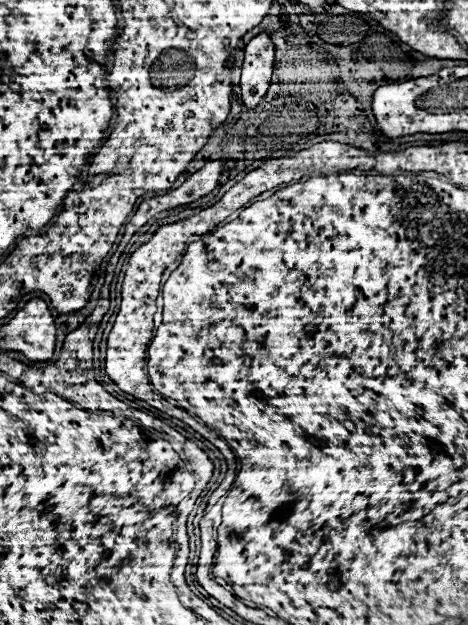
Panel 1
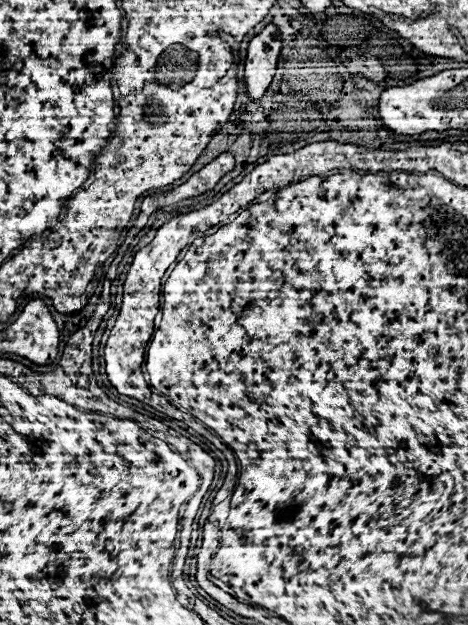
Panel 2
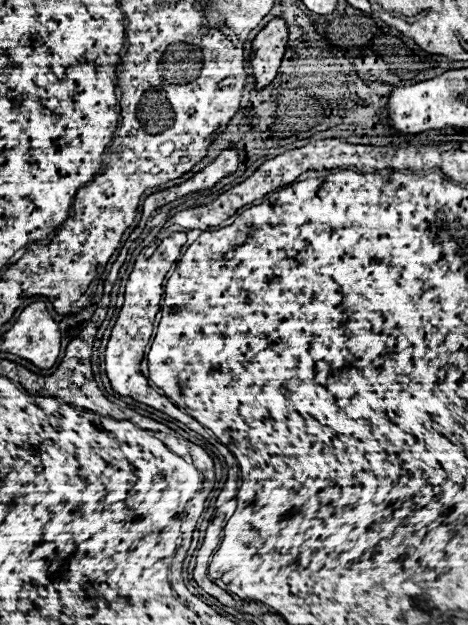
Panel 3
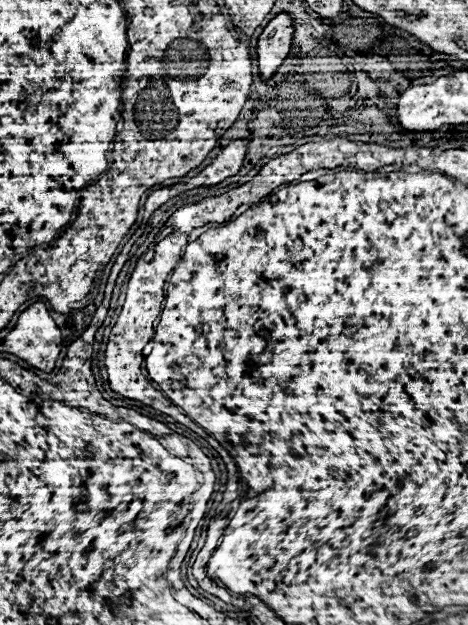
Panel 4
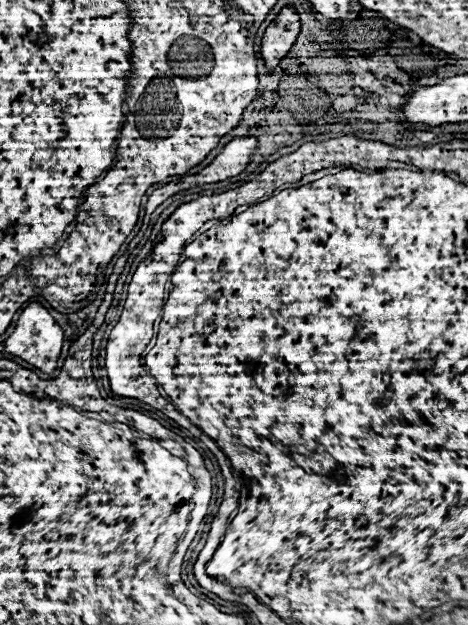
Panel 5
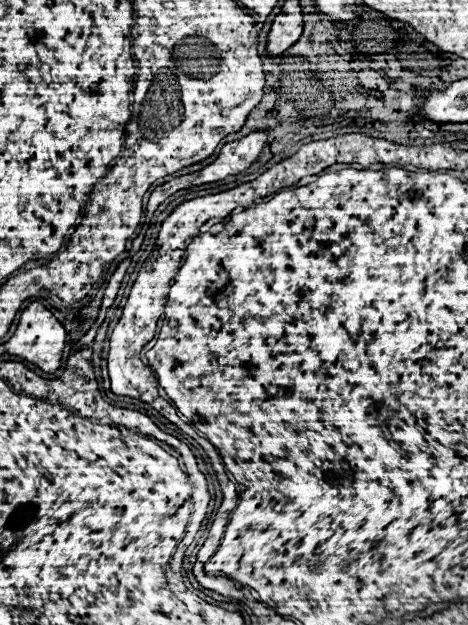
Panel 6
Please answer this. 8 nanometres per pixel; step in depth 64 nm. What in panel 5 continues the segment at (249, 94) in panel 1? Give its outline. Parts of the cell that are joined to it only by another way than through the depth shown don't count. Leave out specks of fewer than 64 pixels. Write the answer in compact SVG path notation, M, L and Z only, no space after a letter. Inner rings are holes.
M290 6L282 8L282 12L270 22L270 26L266 28L266 32L262 36L260 54L262 54L264 66L268 70L276 68L280 64L280 60L286 58L288 50L292 48L292 44L298 38L298 32L300 32L298 12Z

